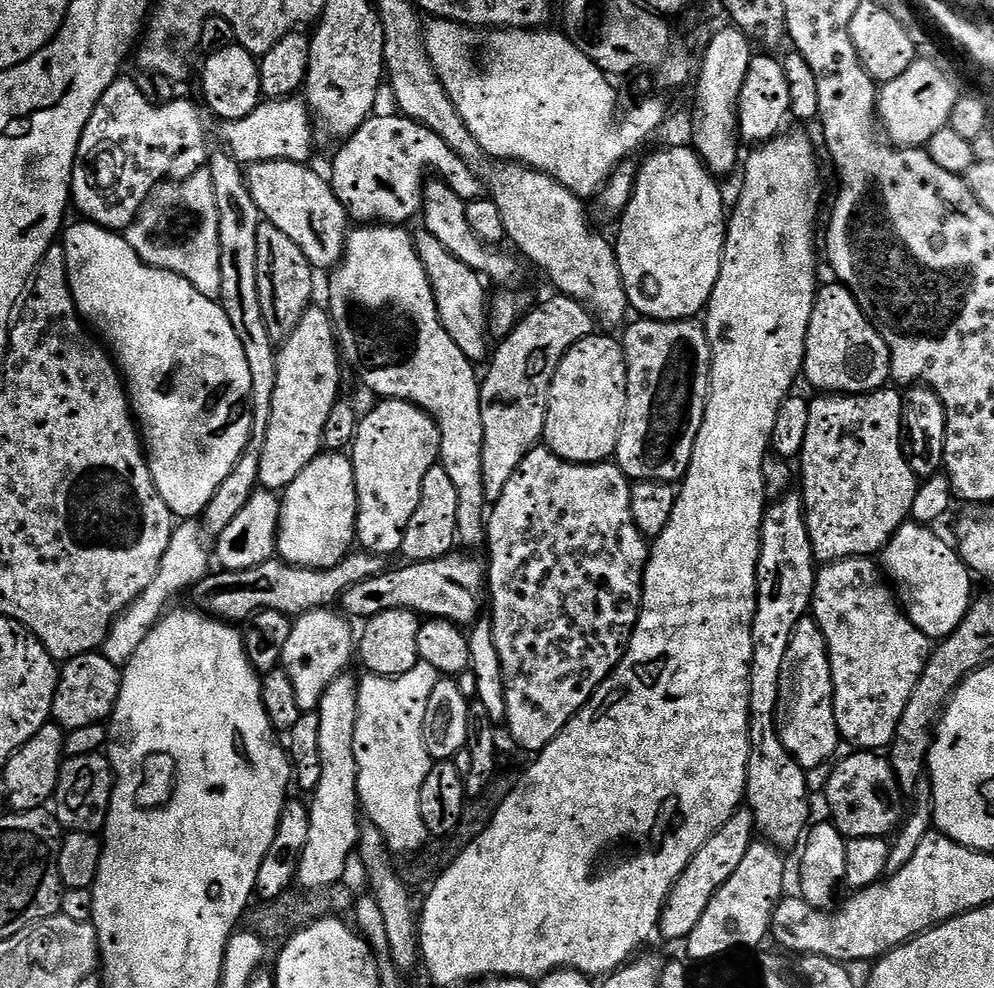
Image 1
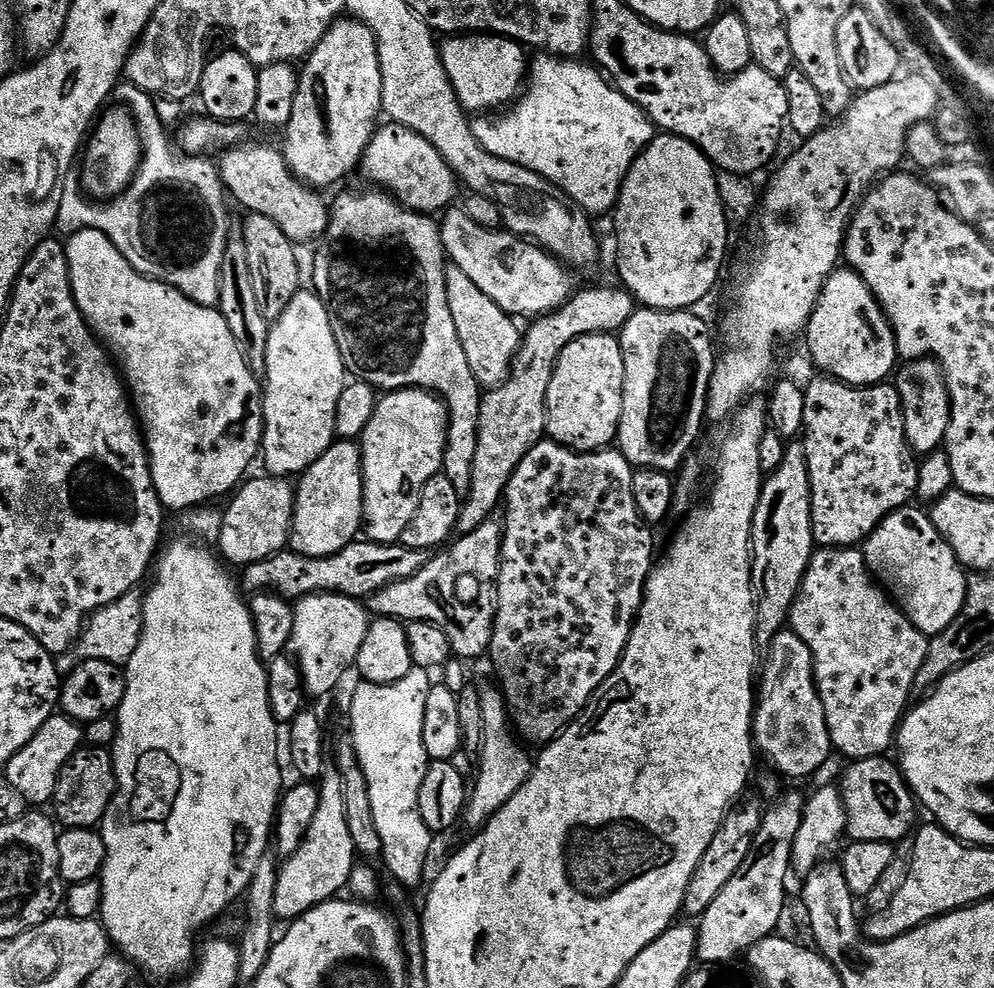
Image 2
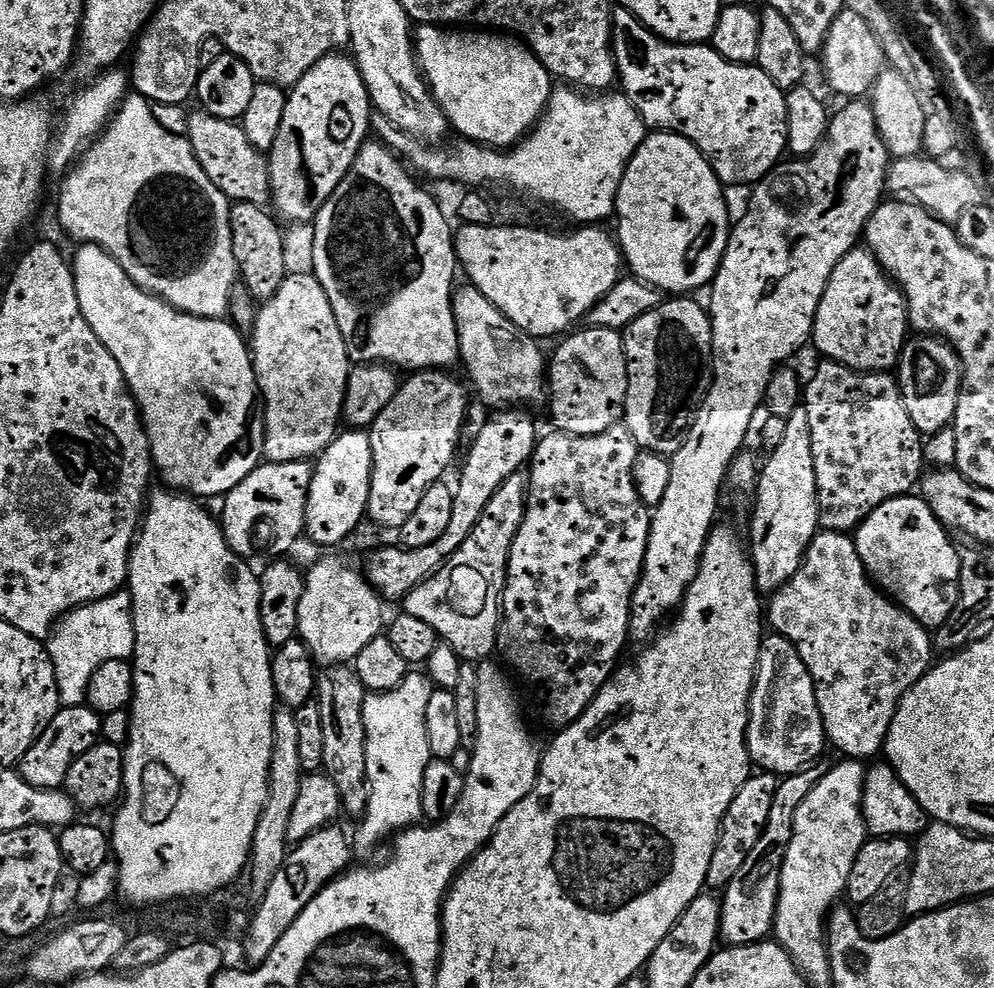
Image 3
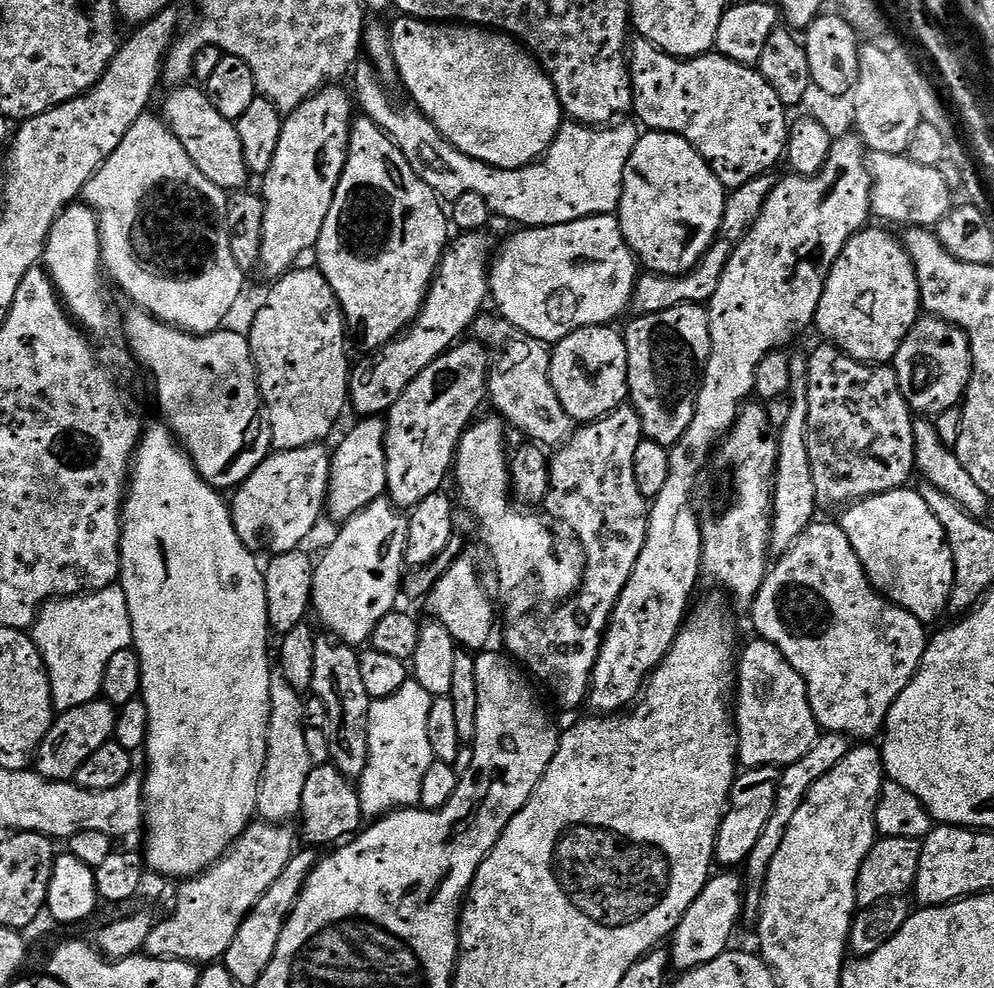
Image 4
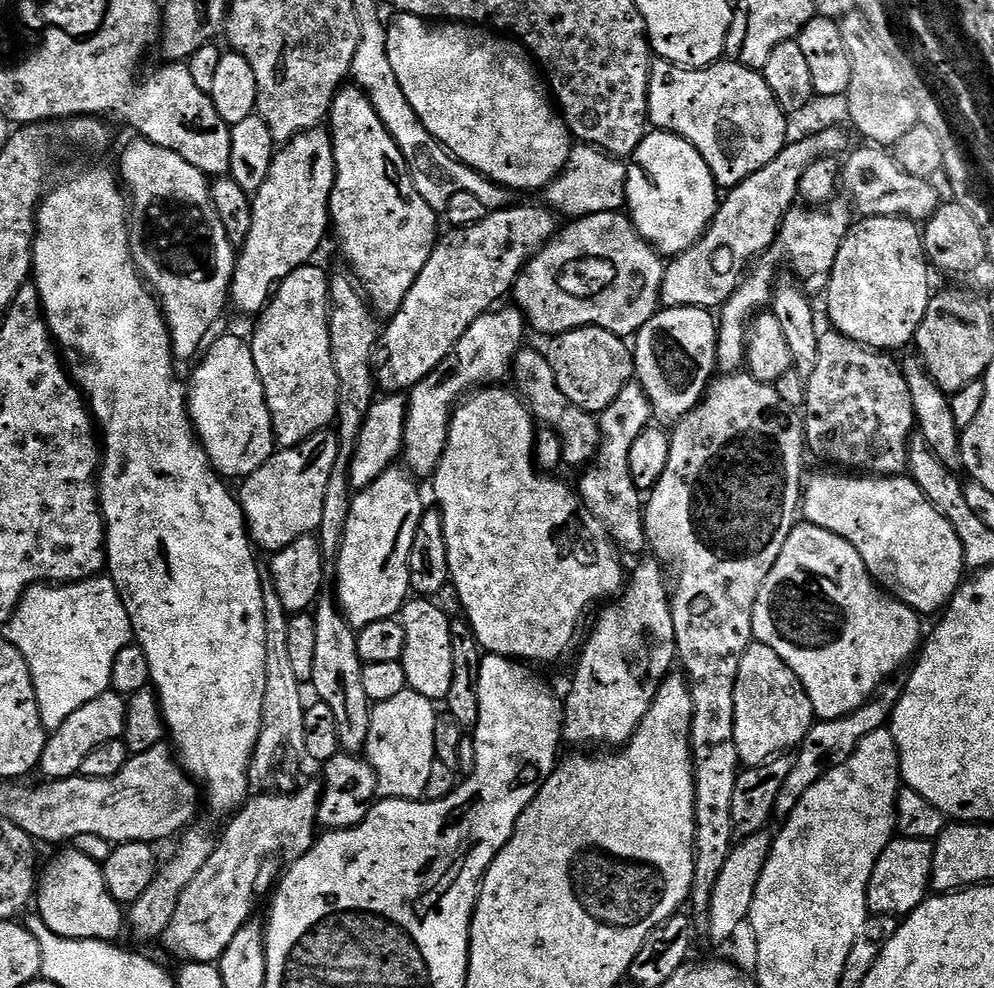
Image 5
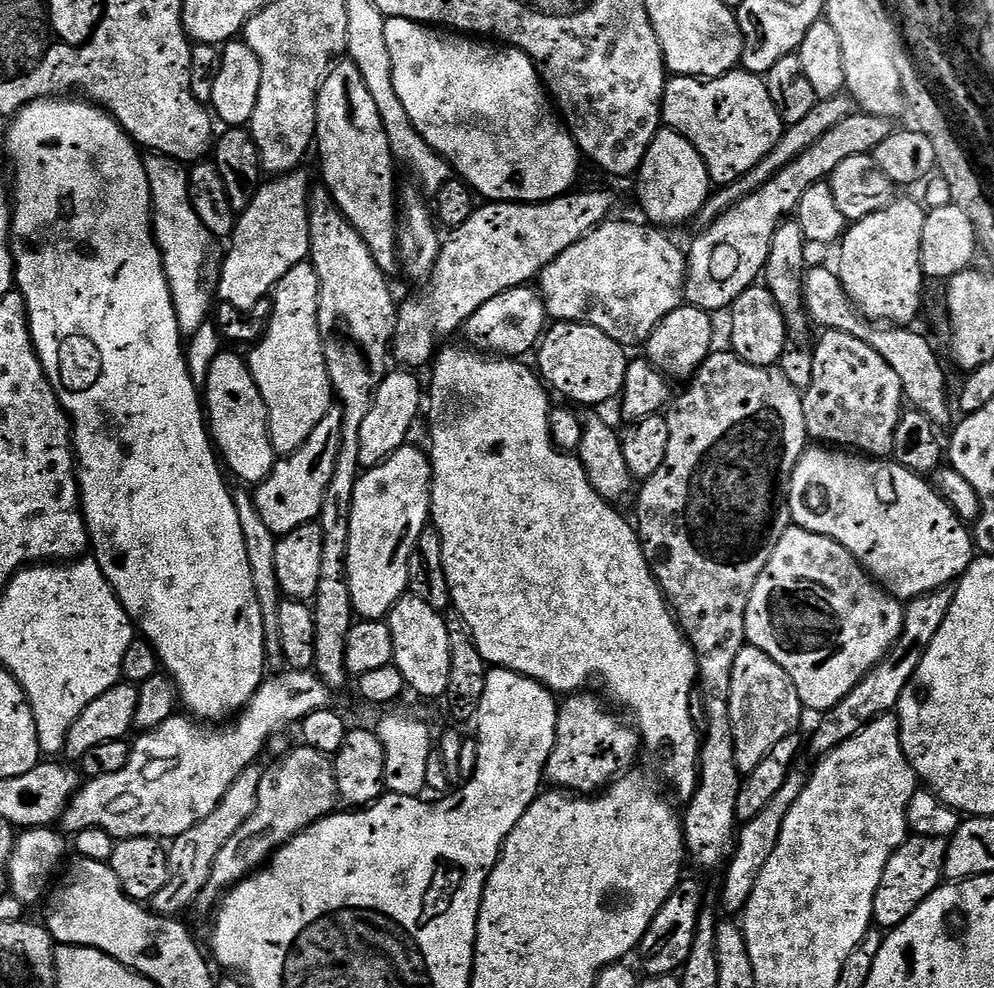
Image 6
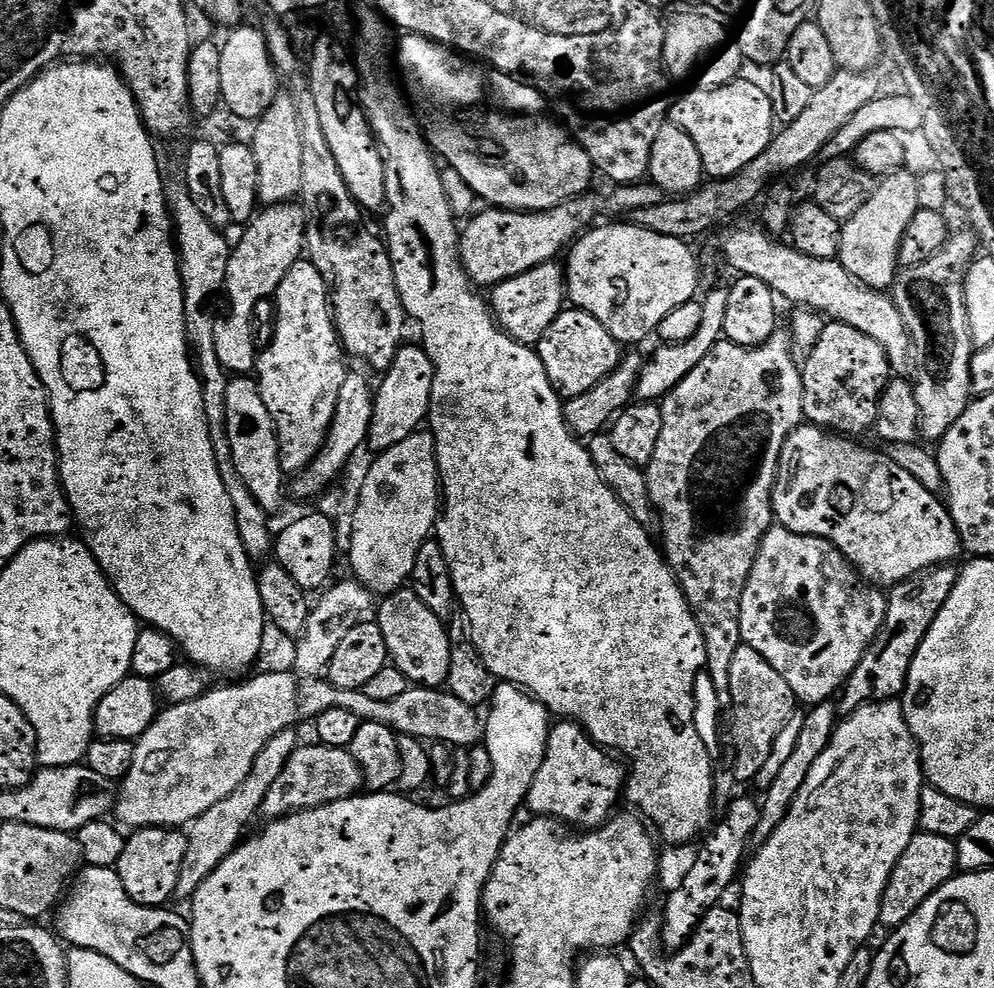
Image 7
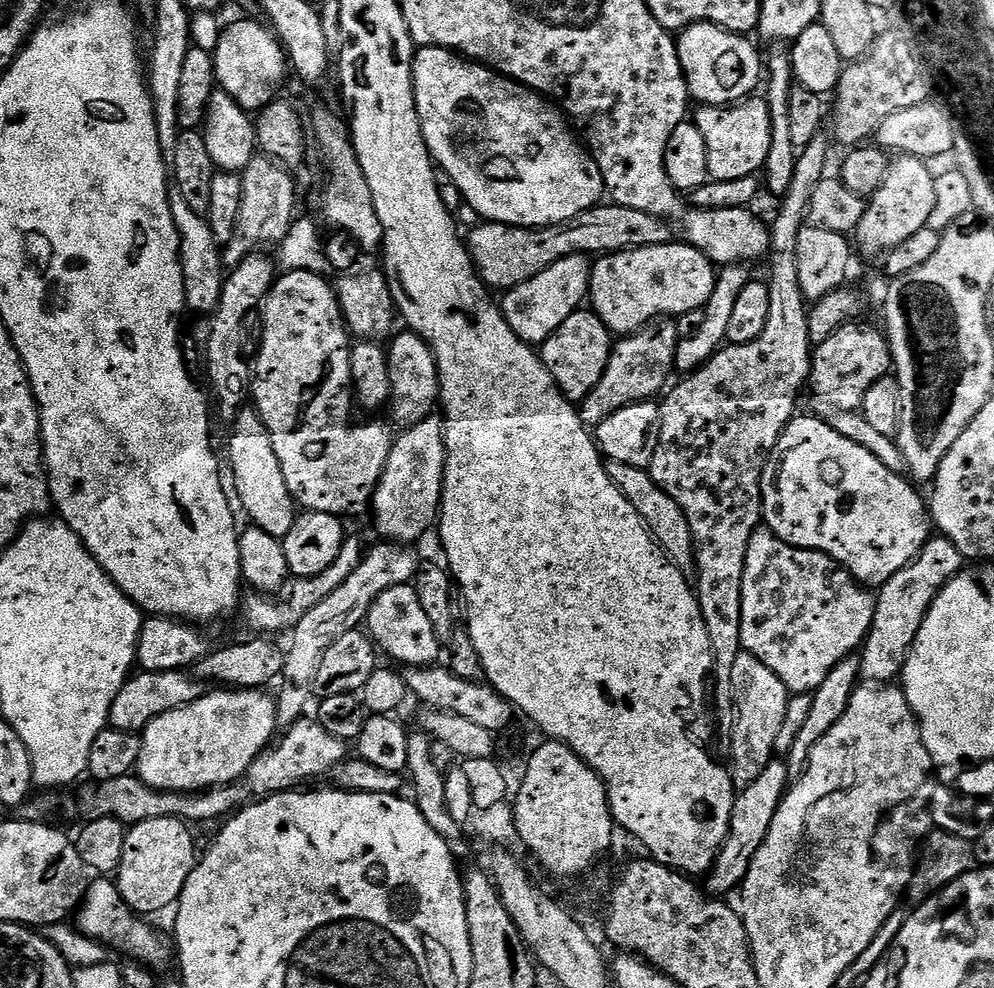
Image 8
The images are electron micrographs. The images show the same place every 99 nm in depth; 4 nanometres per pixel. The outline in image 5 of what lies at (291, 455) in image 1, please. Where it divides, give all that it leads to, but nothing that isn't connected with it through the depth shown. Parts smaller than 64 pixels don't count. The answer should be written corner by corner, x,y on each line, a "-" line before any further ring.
309,262
294,270
275,289
263,312
259,313
256,333
250,336
254,366
258,366
258,378
264,387
264,397
272,419
272,435
280,448
295,448
315,432
323,432
335,421
338,406
338,374
334,374
334,362
330,350
328,329
329,273
315,268

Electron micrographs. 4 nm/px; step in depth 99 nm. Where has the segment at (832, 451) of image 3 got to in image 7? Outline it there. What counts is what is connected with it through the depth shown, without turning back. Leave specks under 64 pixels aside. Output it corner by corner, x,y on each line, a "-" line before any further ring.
825,323
818,346
807,353
802,364
804,387
804,420
809,425
825,429
845,438
860,438
863,432
871,433
876,426
880,396
894,373
886,358
886,350
866,338
854,326

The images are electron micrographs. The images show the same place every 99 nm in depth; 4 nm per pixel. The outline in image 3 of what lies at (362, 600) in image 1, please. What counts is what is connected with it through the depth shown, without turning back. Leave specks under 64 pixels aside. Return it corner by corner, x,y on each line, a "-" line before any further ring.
516,473
506,480
495,492
494,498
486,506
483,516
474,526
470,538
458,546
458,550
422,586
410,590
410,594
402,601
402,608
407,615
426,622
426,626
434,629
437,637
447,647
457,653
464,662
484,662
488,655
496,652
496,633
502,619
502,597
504,595
504,580
508,576
509,550
517,530
521,528
522,518
525,516
525,506
528,502
527,479

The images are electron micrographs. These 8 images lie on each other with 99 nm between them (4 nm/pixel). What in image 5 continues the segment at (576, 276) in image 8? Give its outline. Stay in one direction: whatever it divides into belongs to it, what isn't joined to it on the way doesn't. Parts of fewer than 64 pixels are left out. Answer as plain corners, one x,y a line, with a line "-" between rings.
515,306
499,308
482,313
458,338
445,360
407,393
402,460
413,477
435,477
444,447
448,445
448,423
457,405
473,390
496,386
509,379
512,362
525,343
526,321
524,313

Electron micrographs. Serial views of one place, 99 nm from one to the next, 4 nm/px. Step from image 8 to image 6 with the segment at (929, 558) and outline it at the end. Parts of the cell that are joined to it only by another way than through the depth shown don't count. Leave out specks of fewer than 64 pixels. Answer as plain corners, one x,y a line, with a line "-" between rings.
949,586
907,601
902,634
896,645
868,671
866,678
862,678
862,682
858,682
854,690
850,690
850,694
846,694
846,698
842,698
842,702
838,702
838,706
819,717
820,725
812,736
812,752
816,758
823,758
838,746
842,746
842,742
858,734
877,716
887,716
899,709
902,694
910,678
914,678
914,670
918,670
930,642
934,642
938,626
942,626
942,622
946,622
946,614
950,614
955,593
955,587

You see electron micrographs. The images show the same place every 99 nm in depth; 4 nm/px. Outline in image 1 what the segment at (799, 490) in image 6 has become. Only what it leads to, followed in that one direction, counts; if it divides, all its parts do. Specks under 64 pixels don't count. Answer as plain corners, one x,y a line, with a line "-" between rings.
915,522
901,524
878,560
908,621
929,641
939,642
954,634
967,614
974,599
974,576
960,559
959,551
932,531
931,527

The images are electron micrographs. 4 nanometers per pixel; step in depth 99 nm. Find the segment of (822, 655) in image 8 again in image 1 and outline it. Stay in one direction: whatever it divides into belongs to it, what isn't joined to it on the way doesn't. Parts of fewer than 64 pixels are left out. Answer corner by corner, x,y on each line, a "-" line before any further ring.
853,558
851,560
834,560
830,564
823,565
816,573
816,584
812,587
811,619
815,620
824,635
824,646
828,649
828,670
832,682
832,713
834,722
840,731
841,741
845,745
853,744
856,750
884,750
891,745
898,718
902,716
902,710
906,708
906,702
910,702
910,694
914,694
914,686
918,686
918,678
922,674
924,665
927,664
930,655
930,641
908,621
904,615
893,589
882,579
882,572
875,563
868,558

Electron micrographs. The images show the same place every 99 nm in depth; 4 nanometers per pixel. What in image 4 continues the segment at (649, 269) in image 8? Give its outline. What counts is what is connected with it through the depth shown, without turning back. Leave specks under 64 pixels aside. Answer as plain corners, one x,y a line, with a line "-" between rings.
609,214
606,216
587,216
581,220
574,222
566,222
565,224
555,224
554,226
546,226
545,228
524,228
516,230
516,233
505,242
504,245
499,245
498,251
495,253
494,259
490,264
490,300
493,304
496,303
499,315
503,319
510,321
513,326
523,332
525,336
534,338
535,340
543,340
545,345
555,345
557,340
566,338
574,330
579,328
595,328
597,326
608,326
619,318
623,312
629,311
632,295
636,289
636,281
638,279
638,261
634,253
629,250
626,238
620,229
620,221
615,215

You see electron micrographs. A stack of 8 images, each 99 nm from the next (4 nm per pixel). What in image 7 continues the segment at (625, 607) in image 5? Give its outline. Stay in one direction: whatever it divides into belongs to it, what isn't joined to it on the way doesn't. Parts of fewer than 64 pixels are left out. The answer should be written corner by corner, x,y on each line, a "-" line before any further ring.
561,719
549,727
546,754
542,766
538,766
538,774
534,774
526,808
537,817
559,820
576,830
591,830
599,828
613,815
612,807
622,800
625,788
625,765
594,743
581,724

